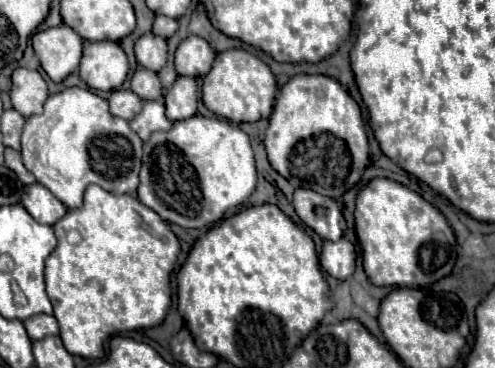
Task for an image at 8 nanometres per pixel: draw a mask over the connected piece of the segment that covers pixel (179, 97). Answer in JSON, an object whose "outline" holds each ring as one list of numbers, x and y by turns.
{"outline":[[178,77,166,93,166,117,180,121,196,115,198,83,194,77]]}

